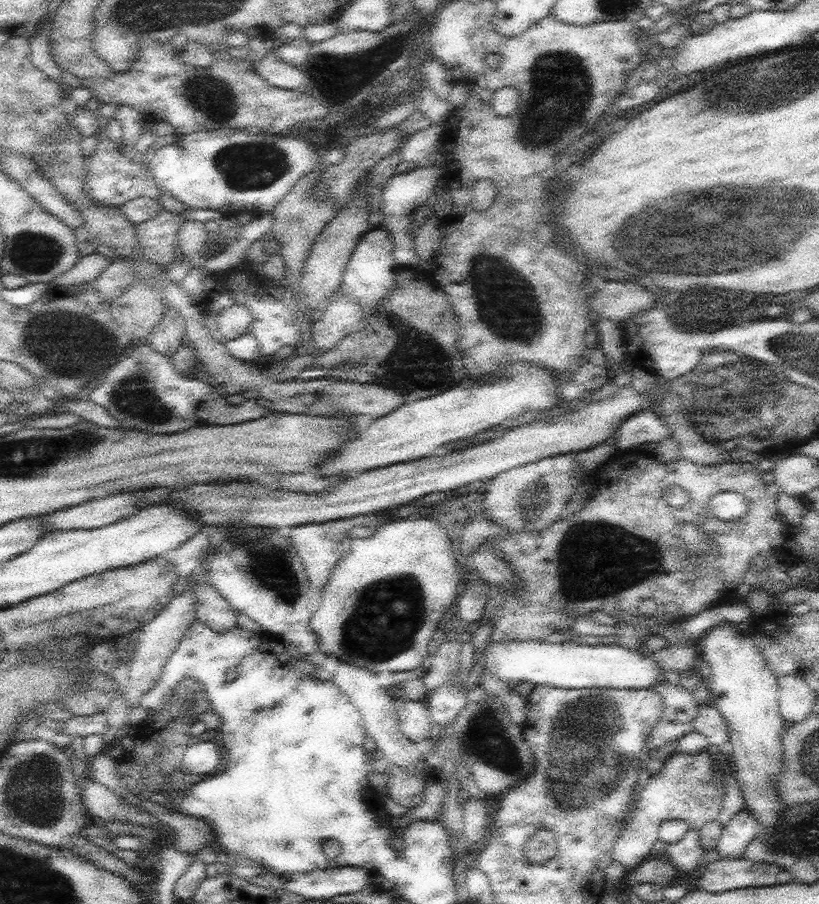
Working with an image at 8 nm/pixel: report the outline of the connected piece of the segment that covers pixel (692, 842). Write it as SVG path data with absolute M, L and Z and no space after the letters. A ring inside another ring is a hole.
M691 829L684 838L668 845L666 855L673 860L676 870L683 874L684 882L696 880L708 864L721 859L717 848L705 850L702 846L700 832ZM702 860L706 861L706 866L700 869L698 862Z

